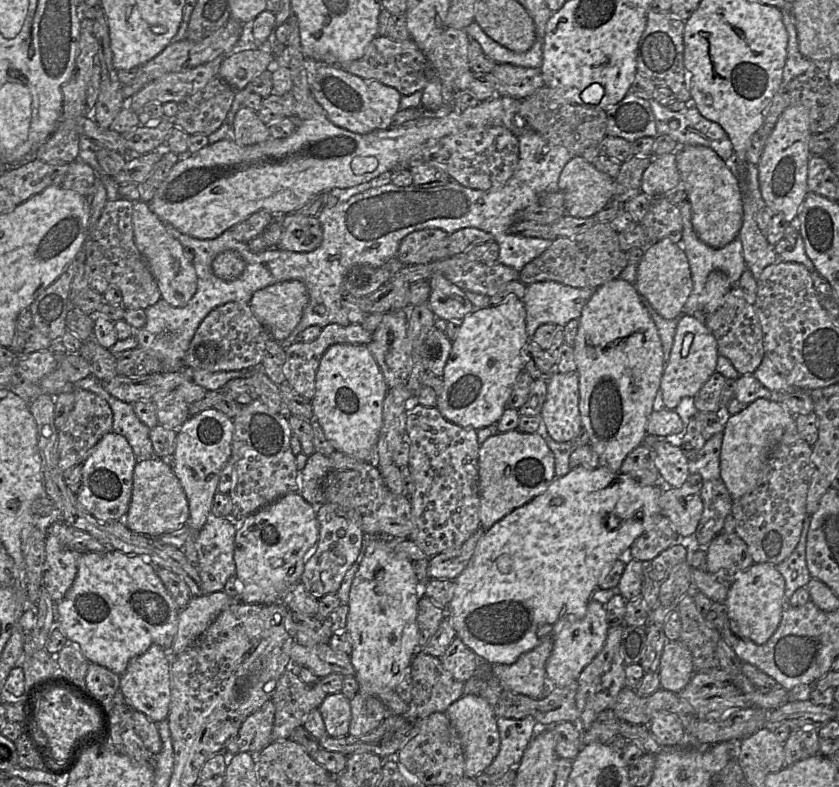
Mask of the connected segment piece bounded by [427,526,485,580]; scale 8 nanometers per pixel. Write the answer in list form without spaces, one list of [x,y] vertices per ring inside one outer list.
[[[480,526],[459,548],[447,550],[431,557],[427,569],[429,578],[455,580],[470,562],[484,532],[485,530]]]

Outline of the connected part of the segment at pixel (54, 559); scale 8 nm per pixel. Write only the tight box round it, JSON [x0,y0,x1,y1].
[43,534,81,603]

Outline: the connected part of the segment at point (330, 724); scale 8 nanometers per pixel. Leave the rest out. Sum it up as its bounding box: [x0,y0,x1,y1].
[319,692,352,738]

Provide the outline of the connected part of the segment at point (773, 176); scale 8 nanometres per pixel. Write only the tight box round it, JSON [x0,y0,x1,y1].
[758,105,811,222]

